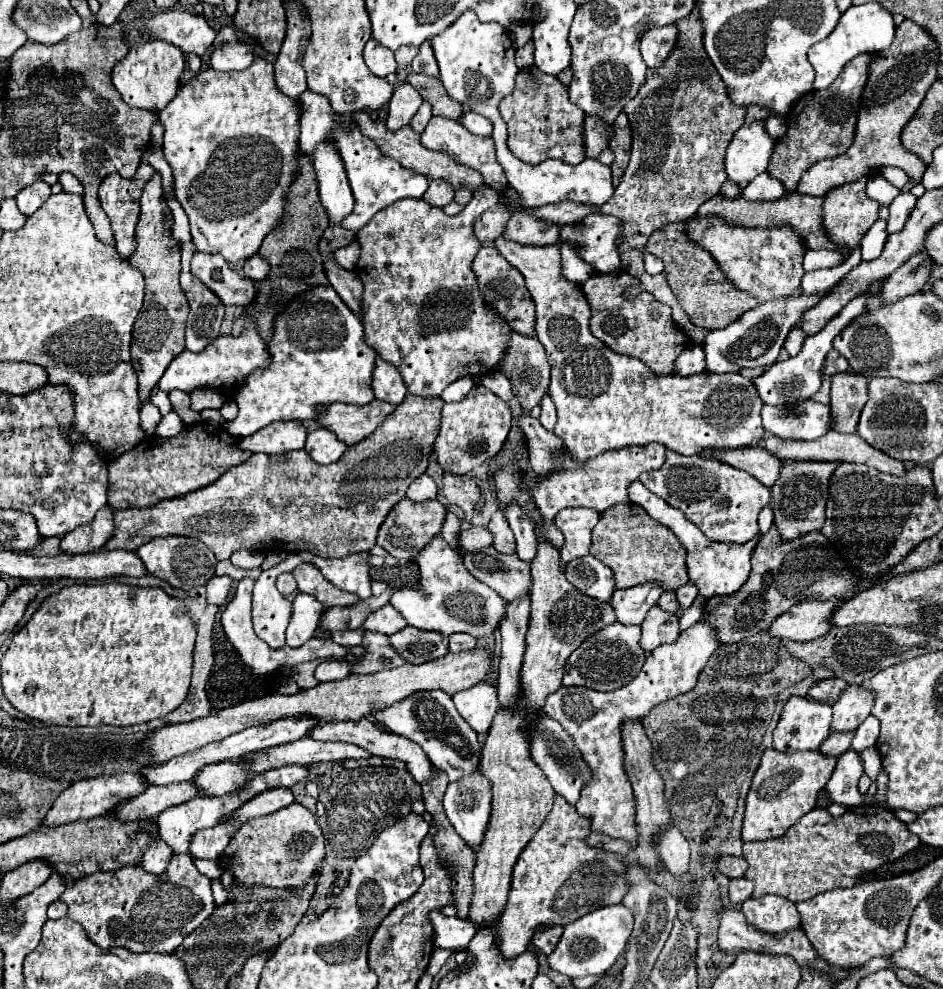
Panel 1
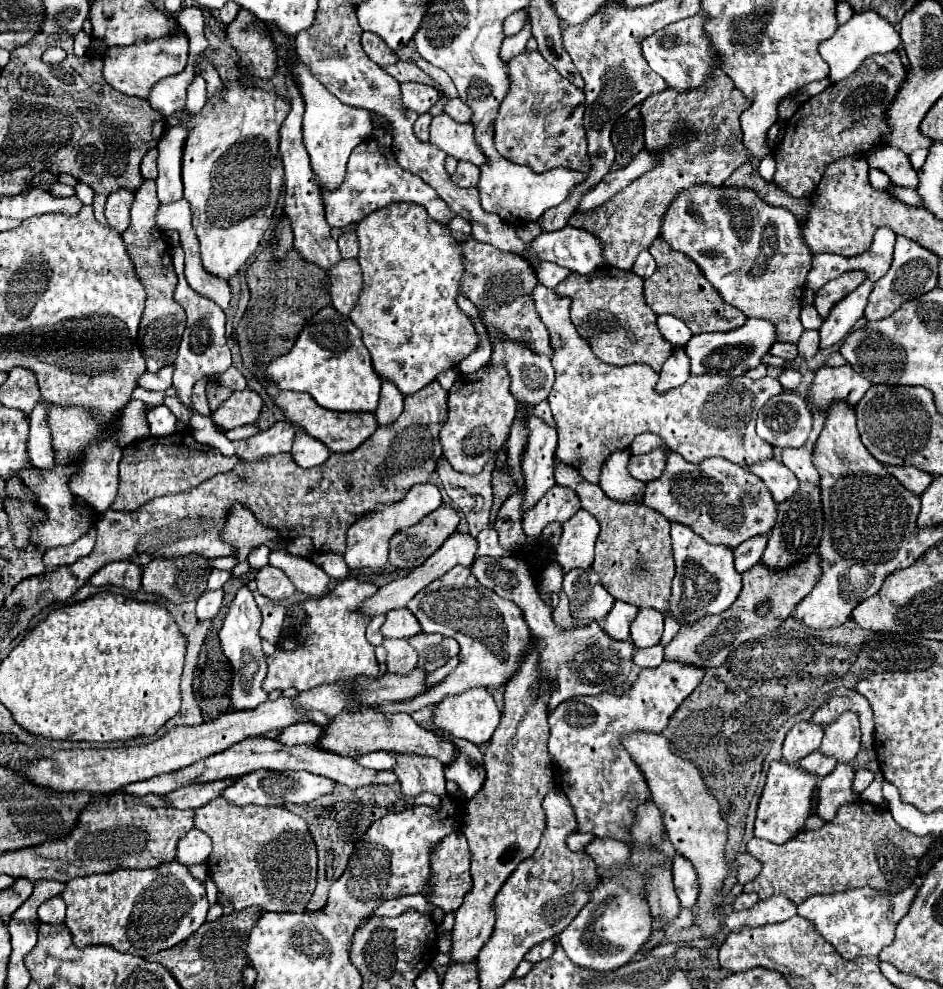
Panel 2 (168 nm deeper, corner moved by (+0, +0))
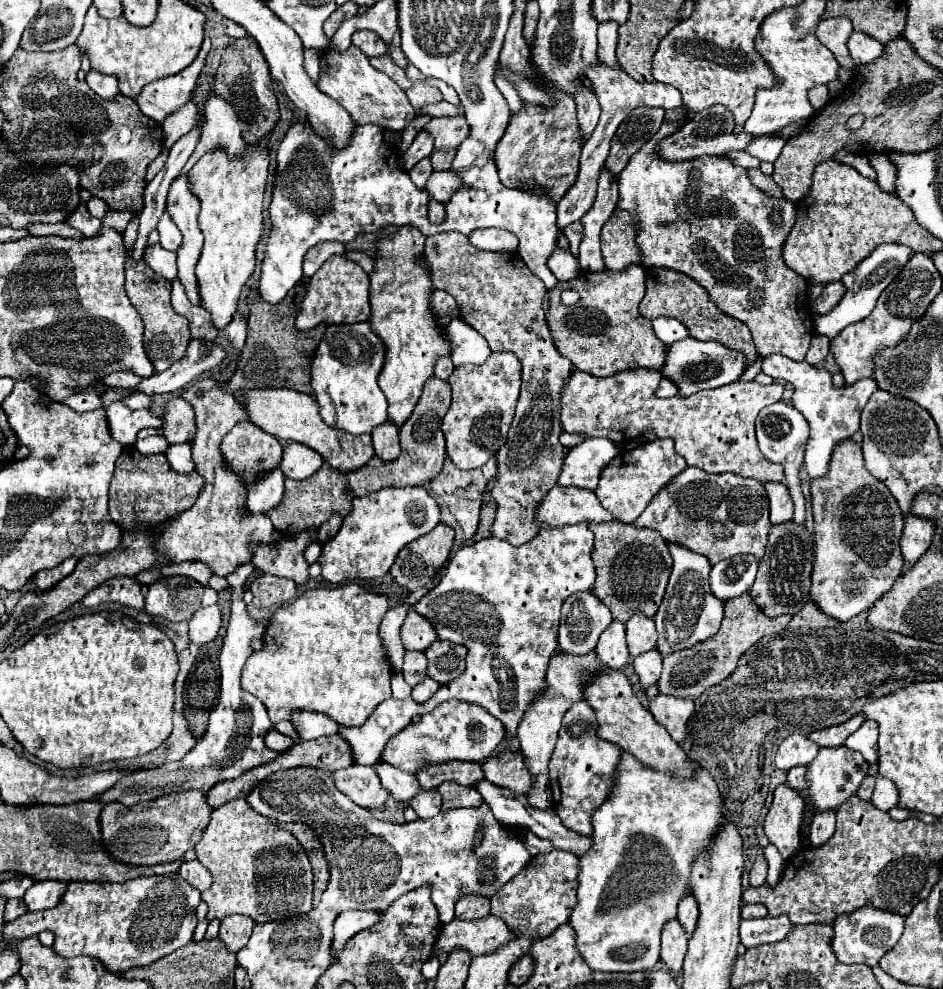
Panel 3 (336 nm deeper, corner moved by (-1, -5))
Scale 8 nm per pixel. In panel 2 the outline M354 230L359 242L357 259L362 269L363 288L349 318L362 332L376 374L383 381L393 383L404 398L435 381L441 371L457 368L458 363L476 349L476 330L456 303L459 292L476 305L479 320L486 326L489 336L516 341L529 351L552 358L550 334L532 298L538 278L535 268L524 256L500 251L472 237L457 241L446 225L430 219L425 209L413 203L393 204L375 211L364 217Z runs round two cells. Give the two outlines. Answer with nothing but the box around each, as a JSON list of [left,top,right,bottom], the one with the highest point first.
[[349,203,476,398],[457,238,552,358]]

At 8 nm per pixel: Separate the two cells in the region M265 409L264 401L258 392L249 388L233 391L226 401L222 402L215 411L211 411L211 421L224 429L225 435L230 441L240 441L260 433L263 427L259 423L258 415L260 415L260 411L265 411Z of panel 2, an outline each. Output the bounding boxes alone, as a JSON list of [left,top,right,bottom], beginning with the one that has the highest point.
[[211,388,265,432],[225,423,263,441]]

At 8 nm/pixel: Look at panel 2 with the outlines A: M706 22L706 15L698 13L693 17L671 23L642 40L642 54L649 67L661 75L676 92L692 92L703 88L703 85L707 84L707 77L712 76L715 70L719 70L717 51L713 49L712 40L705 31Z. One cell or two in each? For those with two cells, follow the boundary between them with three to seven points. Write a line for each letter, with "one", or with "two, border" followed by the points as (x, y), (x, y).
A: one

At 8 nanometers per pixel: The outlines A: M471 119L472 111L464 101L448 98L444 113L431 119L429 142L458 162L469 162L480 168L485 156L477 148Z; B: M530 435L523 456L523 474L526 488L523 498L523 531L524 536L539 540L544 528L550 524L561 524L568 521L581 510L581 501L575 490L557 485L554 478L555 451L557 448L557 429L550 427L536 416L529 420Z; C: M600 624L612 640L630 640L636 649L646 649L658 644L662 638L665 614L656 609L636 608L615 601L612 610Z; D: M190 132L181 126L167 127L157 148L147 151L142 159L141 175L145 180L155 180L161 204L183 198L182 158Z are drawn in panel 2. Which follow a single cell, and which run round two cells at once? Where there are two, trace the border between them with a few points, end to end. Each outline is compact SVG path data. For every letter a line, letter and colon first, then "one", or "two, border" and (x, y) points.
A: two, border (444, 113), (446, 112), (459, 122), (471, 122)
B: two, border (555, 484), (539, 499), (524, 511)
C: two, border (639, 608), (628, 626), (630, 639)
D: two, border (157, 148), (157, 176), (155, 180)

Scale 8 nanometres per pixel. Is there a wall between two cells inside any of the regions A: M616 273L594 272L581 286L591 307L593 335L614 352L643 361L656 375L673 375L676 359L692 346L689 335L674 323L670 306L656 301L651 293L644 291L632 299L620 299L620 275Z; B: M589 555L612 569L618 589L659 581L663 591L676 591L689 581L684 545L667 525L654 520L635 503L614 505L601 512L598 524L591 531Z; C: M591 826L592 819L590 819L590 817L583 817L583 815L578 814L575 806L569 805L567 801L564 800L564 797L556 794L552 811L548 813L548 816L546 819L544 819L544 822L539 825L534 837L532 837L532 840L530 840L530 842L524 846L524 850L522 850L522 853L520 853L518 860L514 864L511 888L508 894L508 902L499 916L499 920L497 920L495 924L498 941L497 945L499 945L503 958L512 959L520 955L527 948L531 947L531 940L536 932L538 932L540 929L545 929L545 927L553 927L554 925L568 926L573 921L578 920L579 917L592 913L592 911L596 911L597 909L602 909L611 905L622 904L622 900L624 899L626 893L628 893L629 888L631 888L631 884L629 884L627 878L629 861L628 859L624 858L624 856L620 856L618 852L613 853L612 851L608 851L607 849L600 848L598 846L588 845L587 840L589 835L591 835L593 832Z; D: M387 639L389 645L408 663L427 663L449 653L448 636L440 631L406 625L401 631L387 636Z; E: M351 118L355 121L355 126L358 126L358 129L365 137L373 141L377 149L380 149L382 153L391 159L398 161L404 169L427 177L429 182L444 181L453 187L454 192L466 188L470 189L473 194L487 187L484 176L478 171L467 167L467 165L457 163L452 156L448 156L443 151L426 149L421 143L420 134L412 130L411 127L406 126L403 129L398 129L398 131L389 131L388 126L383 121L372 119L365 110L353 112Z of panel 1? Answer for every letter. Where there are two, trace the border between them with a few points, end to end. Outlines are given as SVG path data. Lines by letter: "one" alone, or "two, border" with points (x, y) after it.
A: one
B: one
C: one
D: one
E: one

